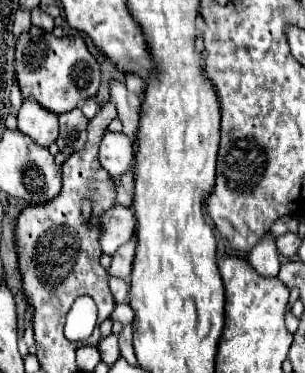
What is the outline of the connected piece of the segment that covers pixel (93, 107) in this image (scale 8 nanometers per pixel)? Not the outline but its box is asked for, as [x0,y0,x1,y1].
[80,97,100,119]

